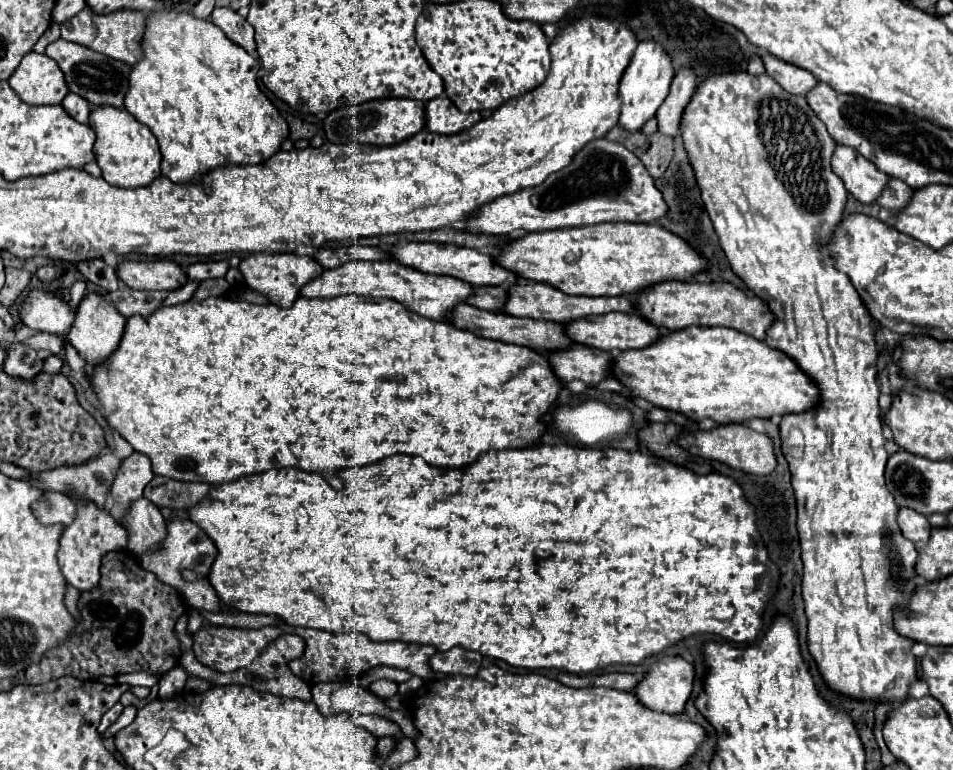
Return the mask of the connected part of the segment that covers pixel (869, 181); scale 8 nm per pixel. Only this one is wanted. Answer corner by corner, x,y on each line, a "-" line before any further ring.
837,144
833,152
831,168
843,180
847,192
863,204
875,202
889,178
887,174
877,170
875,164
871,164
859,152
855,152
851,146
841,144

